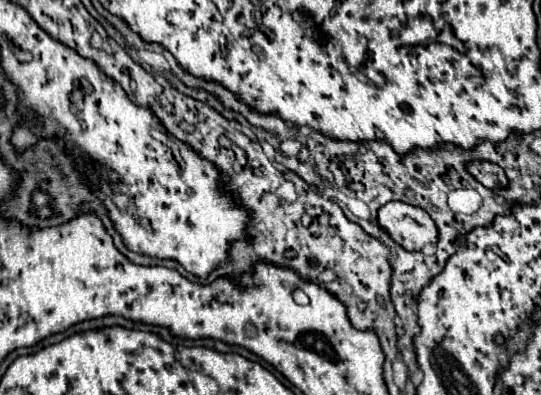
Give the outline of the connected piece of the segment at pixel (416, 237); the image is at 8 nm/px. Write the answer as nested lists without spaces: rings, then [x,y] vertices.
[[[388,202],[378,210],[378,226],[404,250],[422,250],[426,244],[432,244],[438,240],[438,230],[432,222],[432,218],[418,206],[406,204],[406,202]]]

